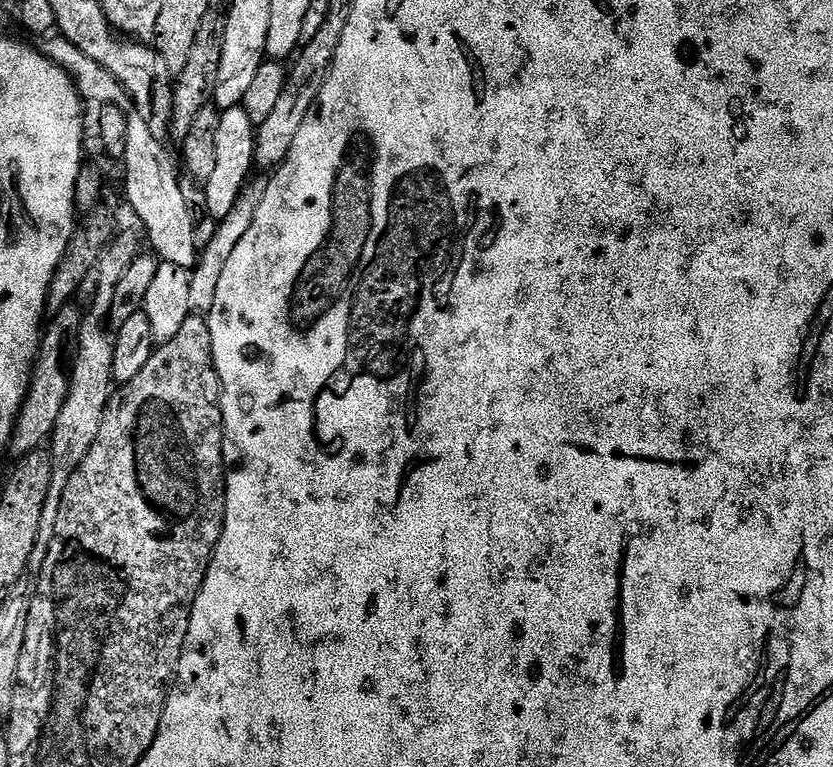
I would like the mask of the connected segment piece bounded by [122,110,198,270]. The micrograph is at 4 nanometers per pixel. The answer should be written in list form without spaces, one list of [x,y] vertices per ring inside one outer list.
[[[135,110],[128,112],[126,122],[126,154],[122,161],[124,167],[124,196],[132,207],[132,212],[144,223],[148,231],[148,240],[152,243],[151,251],[165,264],[182,266],[193,269],[198,259],[198,244],[196,248],[196,228],[192,211],[186,206],[186,198],[182,198],[181,173],[176,173],[176,164],[170,153],[164,149],[165,145],[146,126],[146,121]]]

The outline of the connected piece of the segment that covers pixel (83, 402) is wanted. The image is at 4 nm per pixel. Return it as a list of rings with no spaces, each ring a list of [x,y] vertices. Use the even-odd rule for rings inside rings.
[[[121,231],[112,237],[104,253],[100,255],[100,262],[96,266],[94,273],[94,284],[96,280],[96,293],[92,296],[92,305],[86,308],[84,312],[84,321],[80,324],[80,333],[76,339],[74,355],[70,360],[70,375],[68,377],[68,397],[66,404],[62,406],[62,414],[58,414],[58,424],[52,431],[50,441],[50,455],[52,457],[52,477],[50,478],[50,488],[46,494],[46,502],[42,510],[42,526],[38,526],[38,534],[41,538],[51,538],[54,534],[54,526],[58,522],[58,510],[62,506],[62,494],[70,482],[72,475],[78,470],[82,458],[90,454],[90,446],[94,446],[94,438],[98,438],[98,429],[102,427],[102,418],[108,405],[108,399],[114,391],[114,381],[112,378],[112,367],[114,366],[115,346],[113,344],[114,336],[110,331],[108,315],[114,302],[114,290],[118,290],[118,282],[122,274],[130,267],[130,262],[134,262],[136,256],[141,255],[140,240],[132,232]]]

